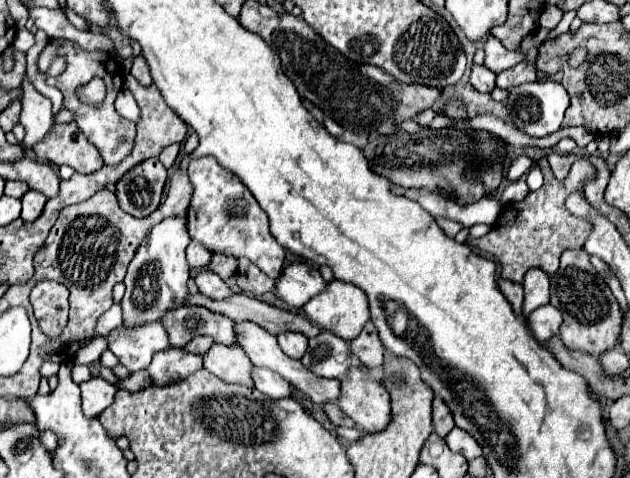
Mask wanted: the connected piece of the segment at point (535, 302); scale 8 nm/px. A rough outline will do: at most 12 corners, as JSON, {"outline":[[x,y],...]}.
{"outline":[[540,269],[524,277],[524,309],[550,303],[550,279]]}

